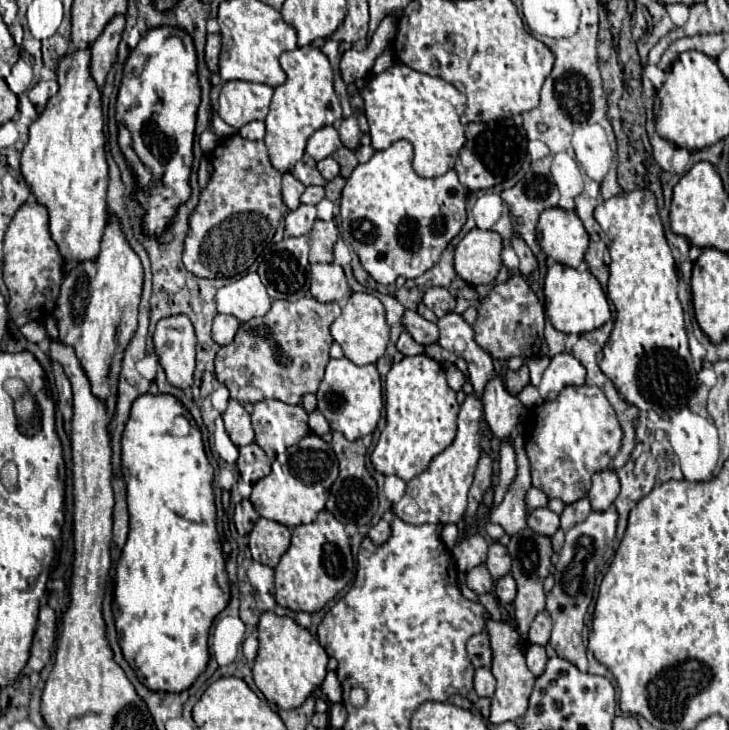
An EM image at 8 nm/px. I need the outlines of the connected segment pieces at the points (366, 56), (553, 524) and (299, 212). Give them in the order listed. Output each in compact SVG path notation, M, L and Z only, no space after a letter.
M347 50L341 58L341 78L345 84L351 84L363 78L375 64L375 56L371 50Z
M537 508L529 514L527 524L531 530L537 530L537 534L553 536L559 530L559 516L549 508Z
M301 204L297 210L289 212L285 216L285 234L287 236L303 236L311 230L313 222L315 222L315 206L309 204Z

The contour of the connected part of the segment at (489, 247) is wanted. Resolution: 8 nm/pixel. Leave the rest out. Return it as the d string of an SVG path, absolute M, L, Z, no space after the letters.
M473 228L455 248L455 270L471 286L491 284L501 270L501 236Z

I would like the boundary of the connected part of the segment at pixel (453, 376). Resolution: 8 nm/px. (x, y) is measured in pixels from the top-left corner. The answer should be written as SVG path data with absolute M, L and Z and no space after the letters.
M449 365L445 371L447 384L453 388L453 390L461 390L463 384L468 382L468 377L463 374L455 365Z

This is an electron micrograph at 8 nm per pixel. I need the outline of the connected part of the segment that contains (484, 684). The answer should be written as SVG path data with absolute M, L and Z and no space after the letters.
M477 668L475 670L475 692L479 696L487 696L491 698L495 692L495 678L491 674L491 670L487 668Z

